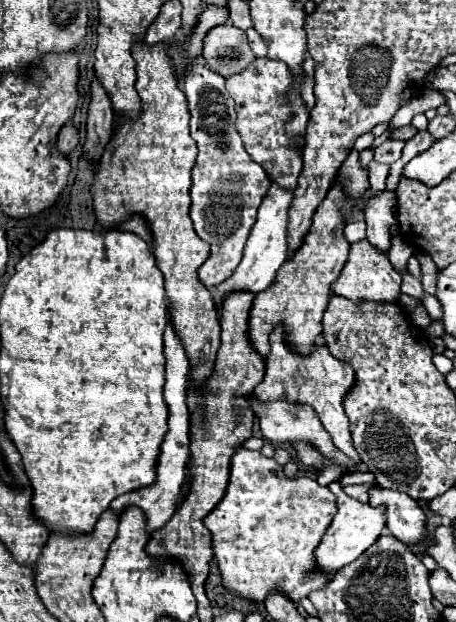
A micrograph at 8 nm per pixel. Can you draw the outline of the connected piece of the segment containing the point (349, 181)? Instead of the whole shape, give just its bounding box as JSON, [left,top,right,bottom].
[338,151,370,197]

